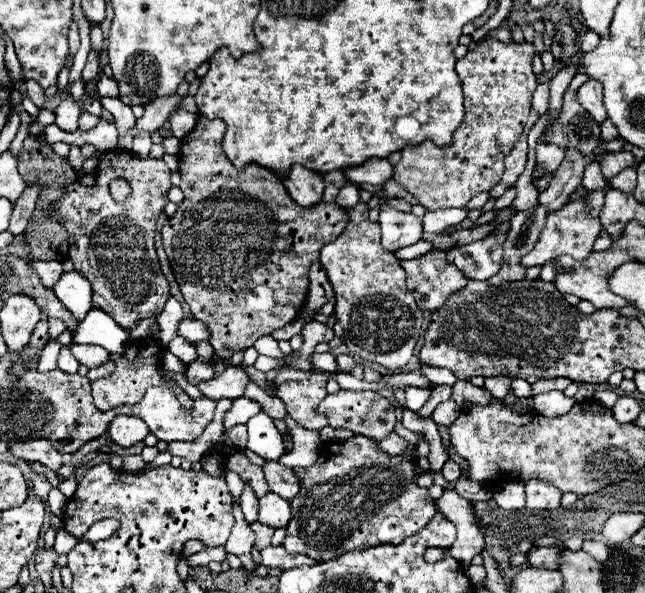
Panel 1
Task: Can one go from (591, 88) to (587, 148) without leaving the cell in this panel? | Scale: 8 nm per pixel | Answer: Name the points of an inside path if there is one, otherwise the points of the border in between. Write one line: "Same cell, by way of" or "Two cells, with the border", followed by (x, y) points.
Two cells, with the border (576, 91), (579, 104), (600, 123)

